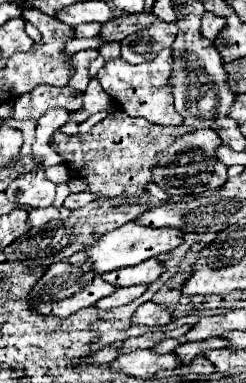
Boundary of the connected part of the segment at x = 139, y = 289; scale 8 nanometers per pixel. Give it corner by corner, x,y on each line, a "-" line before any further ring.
138,284
138,286
130,286
130,288
118,288
108,298
102,298
100,302
96,302
96,306
100,310
110,310
110,308
116,308
116,306
124,306
124,304
130,304
132,300
136,300
138,296
142,296
146,290
148,290
148,284

